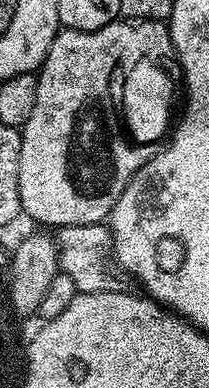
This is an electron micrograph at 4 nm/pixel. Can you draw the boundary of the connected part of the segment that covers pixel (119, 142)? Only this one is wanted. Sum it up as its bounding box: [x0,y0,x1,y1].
[18,21,170,227]

